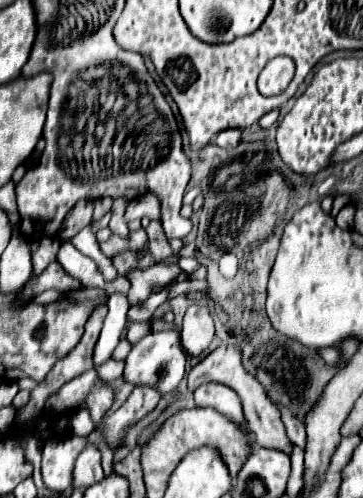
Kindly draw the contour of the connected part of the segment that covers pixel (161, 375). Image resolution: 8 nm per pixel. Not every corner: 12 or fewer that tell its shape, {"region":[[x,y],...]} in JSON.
{"region":[[175,330],[141,338],[125,360],[133,384],[175,384],[183,352]]}

